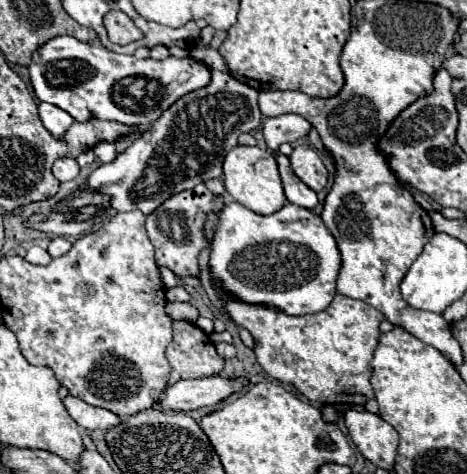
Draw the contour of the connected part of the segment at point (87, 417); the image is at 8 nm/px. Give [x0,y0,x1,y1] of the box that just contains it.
[64,395,122,431]

